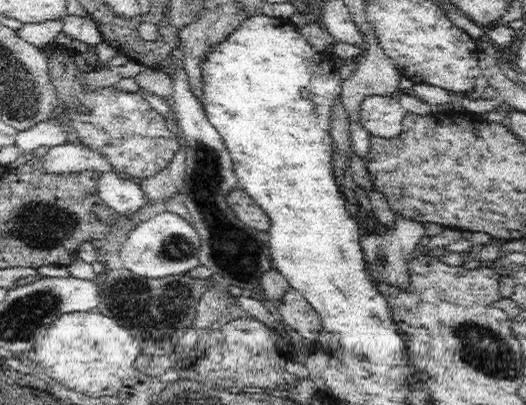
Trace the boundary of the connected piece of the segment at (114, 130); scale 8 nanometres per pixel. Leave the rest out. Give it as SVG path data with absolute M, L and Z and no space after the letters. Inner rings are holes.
M62 46L49 57L51 82L55 85L60 103L64 103L64 111L69 114L69 125L76 131L78 141L101 152L115 172L122 176L133 176L145 179L155 175L161 168L169 165L169 160L180 148L173 132L167 130L165 118L147 102L141 91L126 92L114 87L105 87L99 91L84 89L85 77L79 77L78 67L74 59L76 52ZM85 106L86 111L74 111L74 107Z

